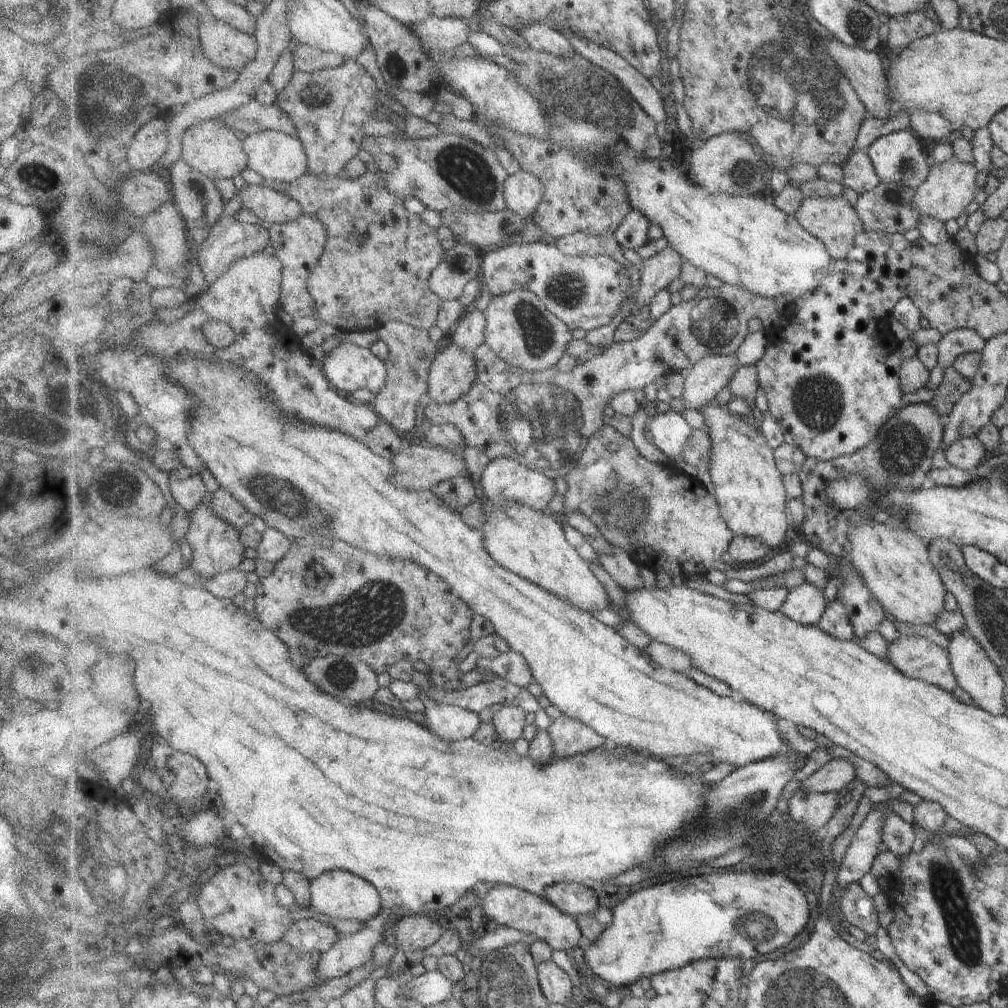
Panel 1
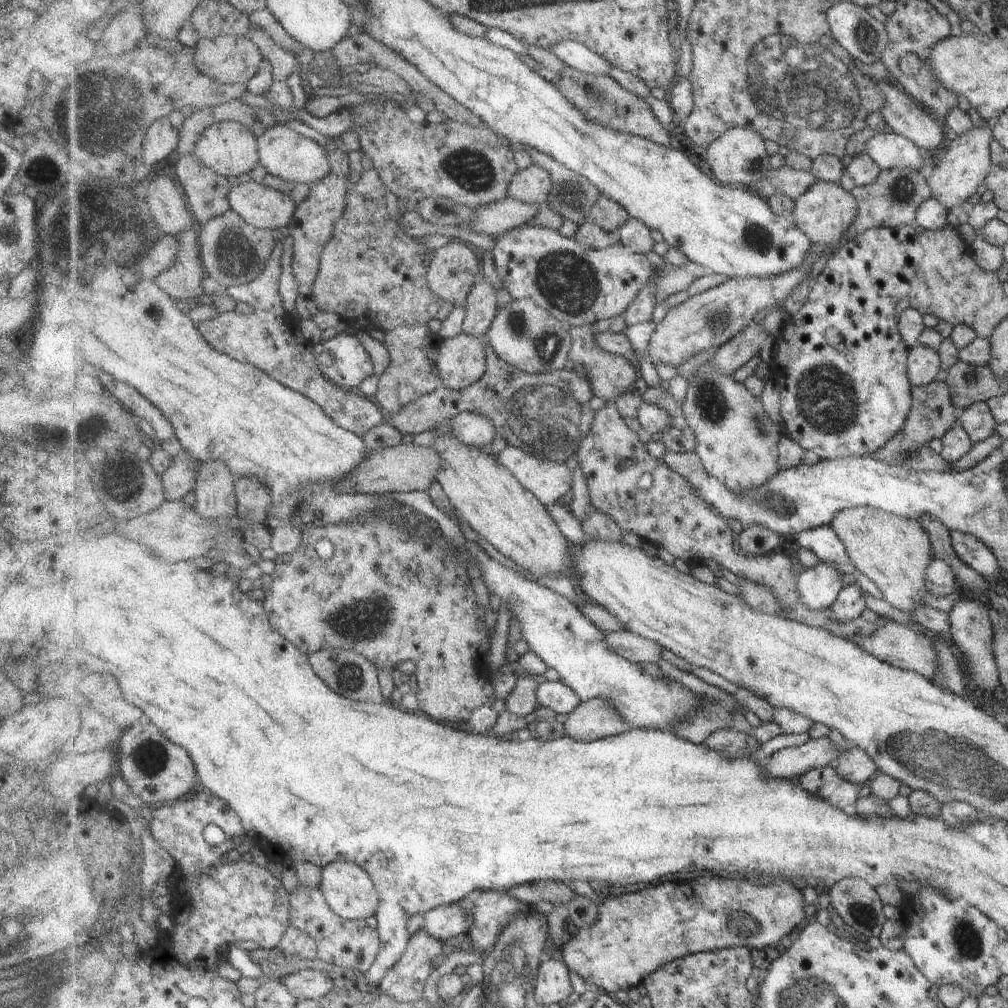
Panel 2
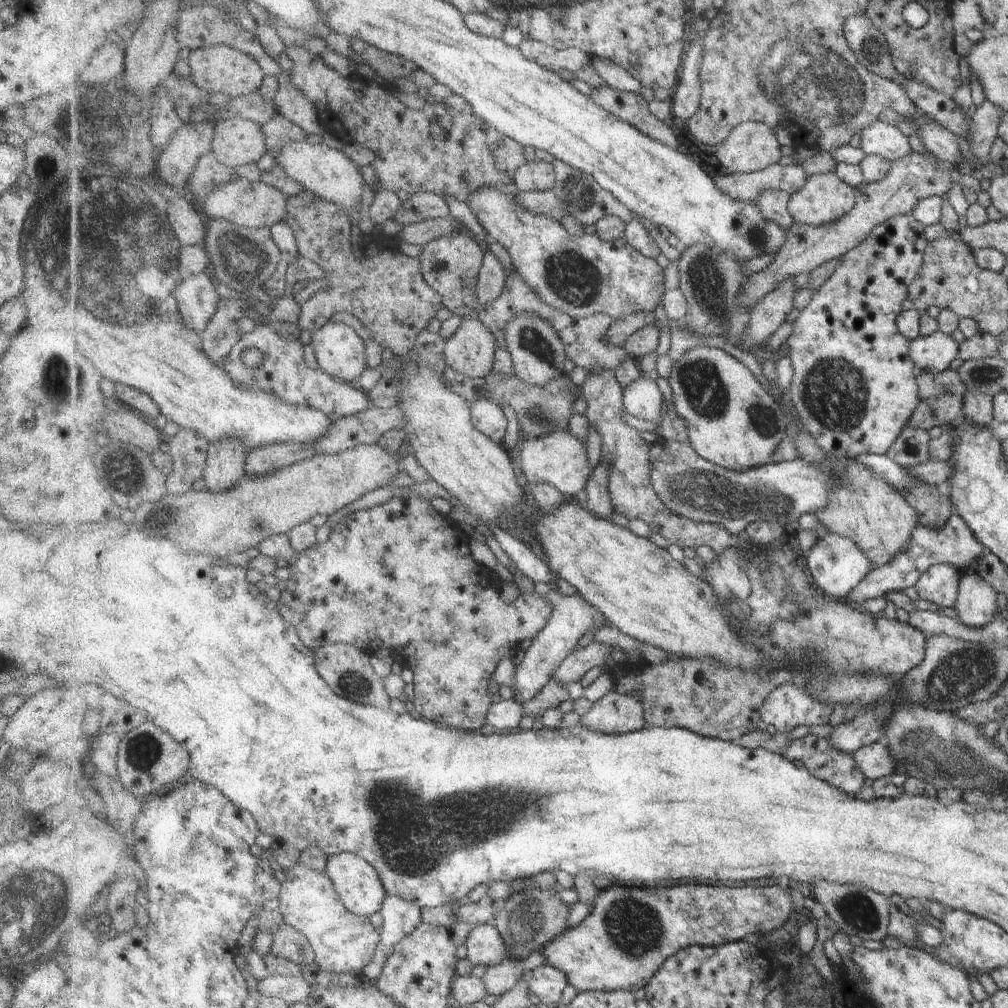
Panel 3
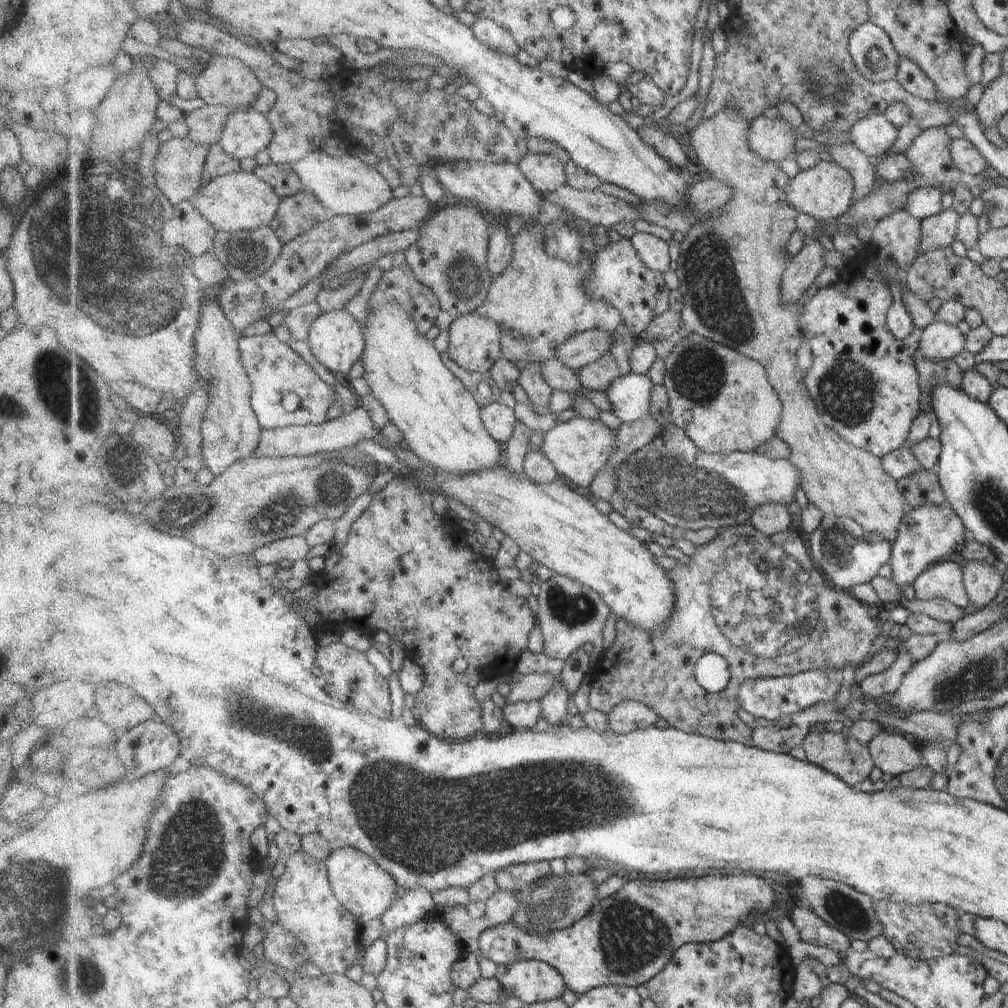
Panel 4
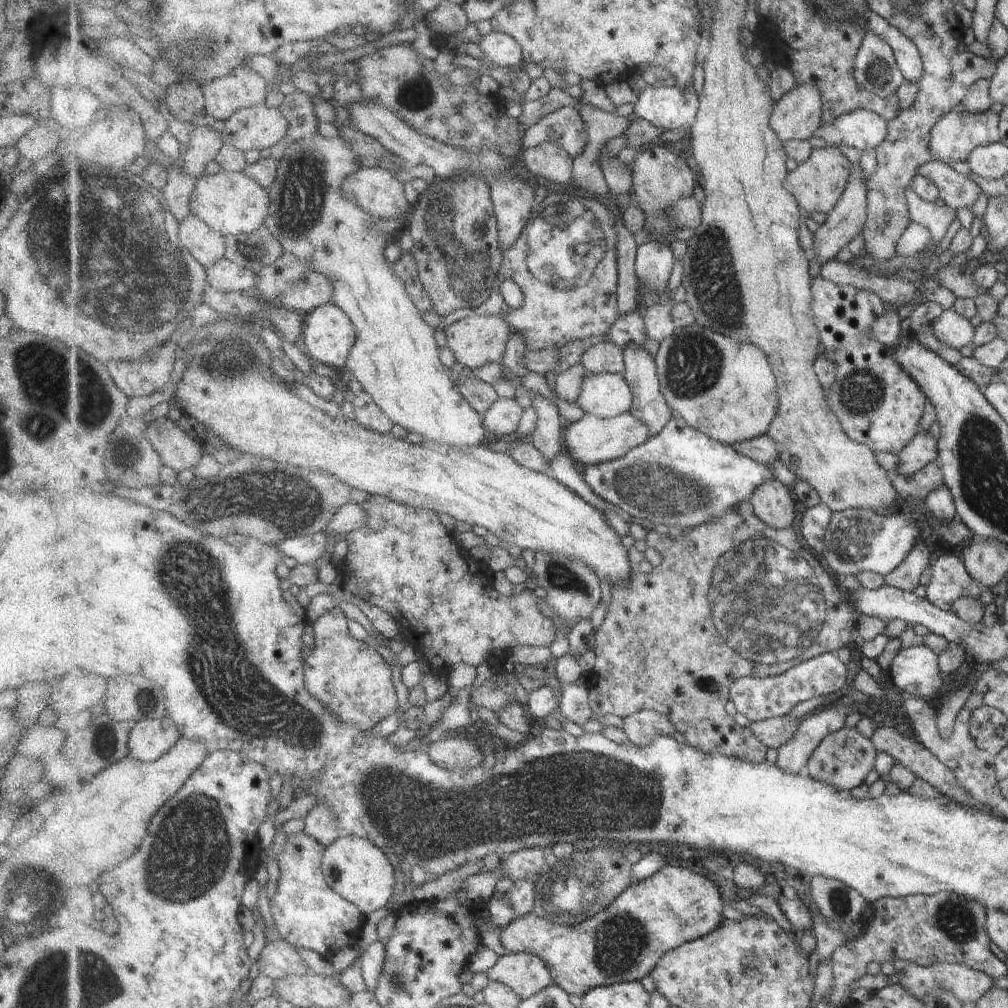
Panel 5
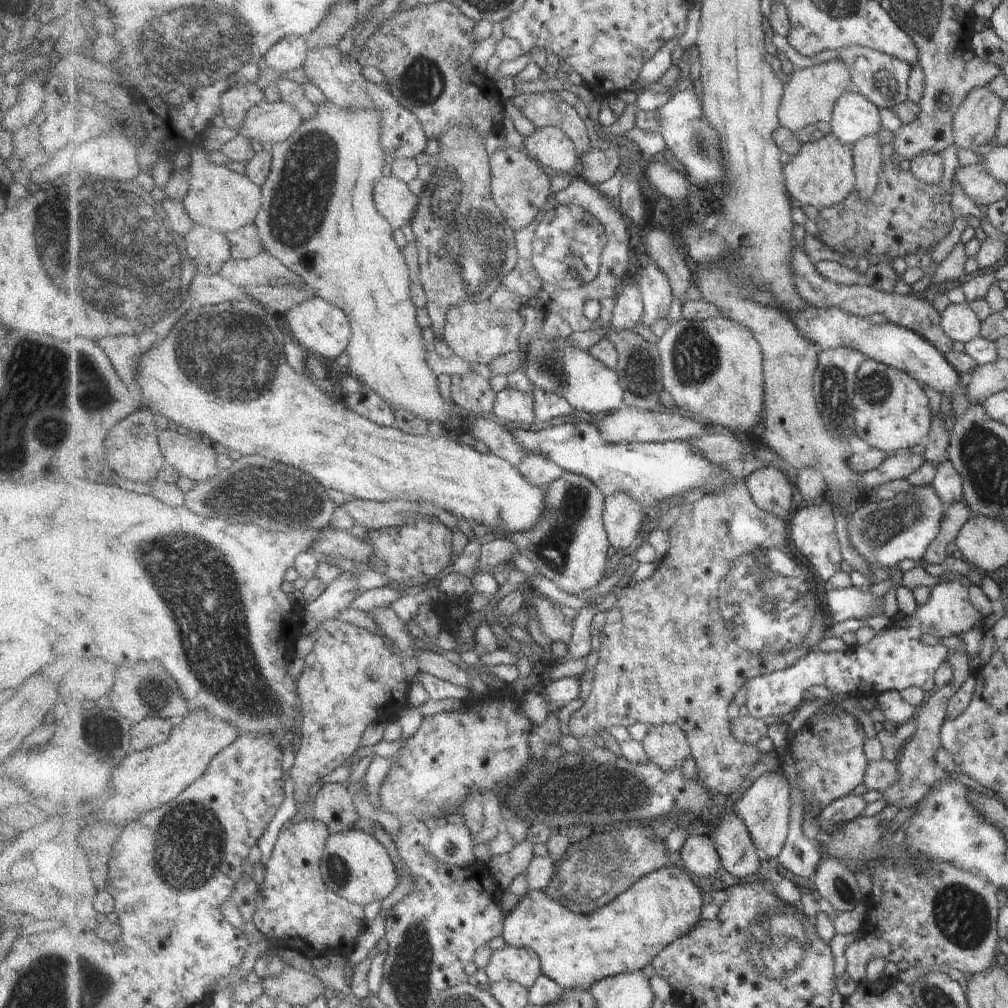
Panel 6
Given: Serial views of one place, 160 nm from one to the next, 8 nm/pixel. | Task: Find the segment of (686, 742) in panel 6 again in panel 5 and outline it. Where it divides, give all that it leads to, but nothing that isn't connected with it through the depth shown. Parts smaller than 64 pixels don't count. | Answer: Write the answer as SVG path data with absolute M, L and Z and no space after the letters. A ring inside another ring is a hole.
M654 710L636 712L636 715L626 716L622 728L628 734L631 742L639 746L648 746L660 736L674 736L678 729L668 716Z

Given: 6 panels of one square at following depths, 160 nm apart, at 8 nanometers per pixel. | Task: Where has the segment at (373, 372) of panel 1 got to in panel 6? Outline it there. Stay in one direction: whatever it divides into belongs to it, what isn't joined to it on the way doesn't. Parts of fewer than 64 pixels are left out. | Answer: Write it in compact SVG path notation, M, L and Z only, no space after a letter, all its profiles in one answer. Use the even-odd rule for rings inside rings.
M314 294L311 299L288 311L285 316L289 320L292 338L308 352L321 356L329 364L334 366L344 352L348 352L353 335L351 317L331 301Z

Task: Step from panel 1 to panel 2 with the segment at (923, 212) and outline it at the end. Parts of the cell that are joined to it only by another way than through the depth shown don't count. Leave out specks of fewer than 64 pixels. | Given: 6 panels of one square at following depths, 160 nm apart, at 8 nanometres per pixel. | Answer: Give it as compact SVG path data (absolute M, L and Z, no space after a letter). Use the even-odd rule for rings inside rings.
M972 126L962 136L950 136L946 142L946 154L940 164L930 168L926 174L926 184L932 192L932 198L938 200L947 212L958 212L960 206L974 196L977 188L987 179L990 168L990 142L992 140L991 126Z

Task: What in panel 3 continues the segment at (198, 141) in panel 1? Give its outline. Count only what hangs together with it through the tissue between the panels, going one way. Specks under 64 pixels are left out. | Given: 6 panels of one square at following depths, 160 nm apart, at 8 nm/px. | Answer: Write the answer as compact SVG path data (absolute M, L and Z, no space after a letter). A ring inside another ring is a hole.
M242 117L218 122L216 126L215 152L225 164L236 170L244 164L260 162L269 153L267 133L262 124Z

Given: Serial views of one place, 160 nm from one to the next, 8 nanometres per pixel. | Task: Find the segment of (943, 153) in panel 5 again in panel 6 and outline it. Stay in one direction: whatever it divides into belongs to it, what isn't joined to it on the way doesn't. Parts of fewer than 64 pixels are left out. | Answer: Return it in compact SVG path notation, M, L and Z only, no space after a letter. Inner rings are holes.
M986 87L973 88L963 100L963 103L956 109L953 116L953 135L955 144L976 152L977 147L992 140L998 128L999 115L1002 112L1004 100L991 93Z

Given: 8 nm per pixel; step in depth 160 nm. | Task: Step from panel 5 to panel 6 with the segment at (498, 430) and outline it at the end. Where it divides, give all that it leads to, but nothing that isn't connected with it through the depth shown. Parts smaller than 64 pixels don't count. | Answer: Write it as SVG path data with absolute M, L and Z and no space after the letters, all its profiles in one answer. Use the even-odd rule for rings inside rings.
M507 388L498 393L494 413L500 418L500 422L518 422L520 426L534 424L536 418L536 406L534 396L515 388Z

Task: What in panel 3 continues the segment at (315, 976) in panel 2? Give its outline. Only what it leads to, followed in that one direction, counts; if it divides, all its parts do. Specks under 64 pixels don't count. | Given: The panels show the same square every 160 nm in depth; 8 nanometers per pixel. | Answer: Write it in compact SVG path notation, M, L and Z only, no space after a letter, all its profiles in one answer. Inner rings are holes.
M270 974L258 982L258 989L266 997L280 997L289 1004L306 1002L313 995L313 986L302 976L288 977Z

